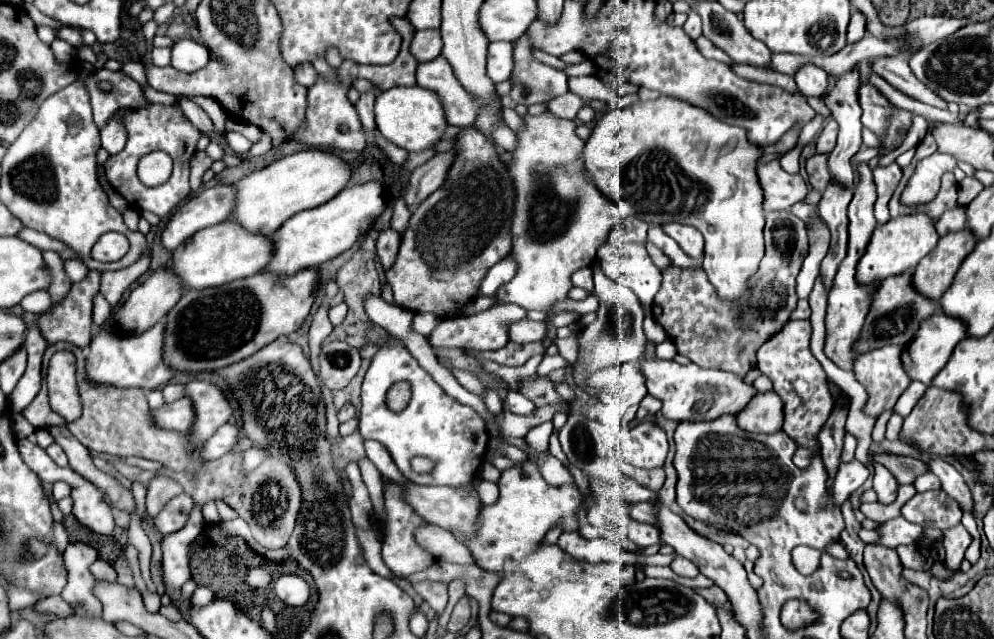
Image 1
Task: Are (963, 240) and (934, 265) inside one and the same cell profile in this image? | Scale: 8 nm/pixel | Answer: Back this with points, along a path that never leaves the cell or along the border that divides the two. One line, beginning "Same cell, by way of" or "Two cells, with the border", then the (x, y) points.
Same cell, by way of (943, 246)

